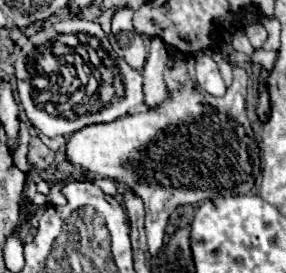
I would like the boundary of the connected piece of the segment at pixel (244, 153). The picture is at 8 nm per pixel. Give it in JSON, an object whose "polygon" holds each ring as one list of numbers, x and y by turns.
{"polygon":[[178,51,170,53,168,71,164,71,164,81,168,85,166,99,158,107,126,115,110,123,82,127,74,131,66,141,66,159,72,165,82,167,86,173,92,173,96,177,108,177,112,181,118,181,130,191,136,191,136,195,140,195,146,209,144,229,148,237,148,251,152,255,160,251,168,217,176,211,176,207,212,199,216,195,246,195,256,185,254,163,258,163,258,145,254,141,254,133,246,117,246,71,234,61,230,61,233,83,224,97,212,97,198,87,194,77,195,60,188,56,191,55]]}

